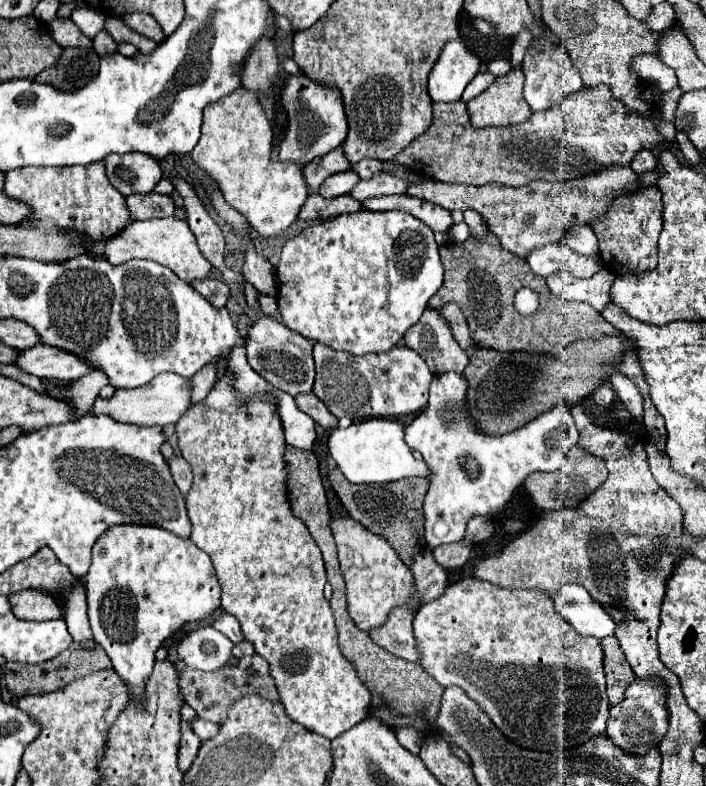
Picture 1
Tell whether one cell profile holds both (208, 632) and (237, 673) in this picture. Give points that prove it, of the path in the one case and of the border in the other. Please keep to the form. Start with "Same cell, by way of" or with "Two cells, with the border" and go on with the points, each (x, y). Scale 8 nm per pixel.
Two cells, with the border (181, 665), (193, 669), (198, 669), (199, 671), (213, 672), (222, 669), (226, 664), (231, 663), (232, 661)

